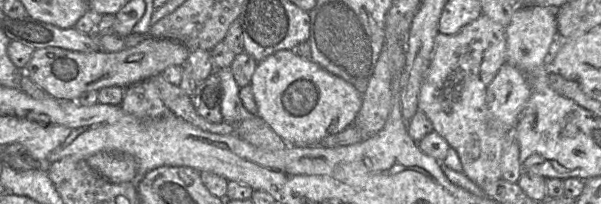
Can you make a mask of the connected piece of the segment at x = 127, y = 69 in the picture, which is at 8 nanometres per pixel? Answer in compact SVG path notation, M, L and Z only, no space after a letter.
M152 37L119 52L77 52L59 47L46 47L34 50L24 71L49 96L77 102L85 92L99 91L110 86L128 88L161 75L169 66L182 66L186 63L189 53L189 49L180 42Z

